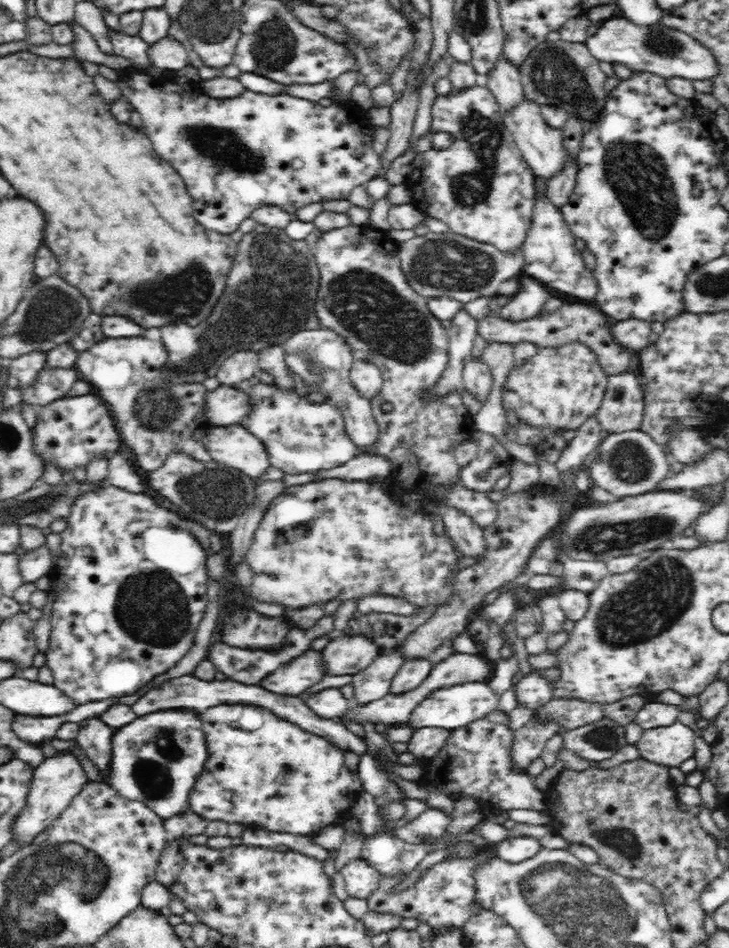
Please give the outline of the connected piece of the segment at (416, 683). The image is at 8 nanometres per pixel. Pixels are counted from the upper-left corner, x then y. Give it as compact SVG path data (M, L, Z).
M429 658L406 659L392 678L390 694L404 694L420 687L432 669Z

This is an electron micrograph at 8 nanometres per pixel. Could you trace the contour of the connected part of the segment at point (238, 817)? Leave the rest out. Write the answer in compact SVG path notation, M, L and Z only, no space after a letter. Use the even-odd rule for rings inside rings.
M252 704L219 705L214 708L206 709L203 713L199 713L199 716L202 719L202 731L204 732L206 739L208 758L204 770L202 770L202 774L198 777L198 780L192 787L189 796L189 810L209 821L221 820L222 822L230 824L237 822L248 828L264 829L268 832L282 832L296 834L297 836L309 836L313 833L318 833L321 828L330 826L330 824L342 824L342 822L348 818L350 808L354 804L354 801L364 791L363 784L357 773L344 767L344 751L341 748L330 744L330 741L327 741L325 737L318 736L317 733L308 732L292 721L279 717L277 713L273 713L270 709Z

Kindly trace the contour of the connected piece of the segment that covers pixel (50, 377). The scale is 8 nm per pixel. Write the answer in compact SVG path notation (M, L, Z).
M44 367L35 381L23 388L21 403L42 406L54 400L69 396L73 384L81 378L76 367L51 368Z

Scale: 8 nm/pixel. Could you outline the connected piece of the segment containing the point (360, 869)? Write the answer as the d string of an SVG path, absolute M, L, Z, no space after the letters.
M352 859L339 870L345 880L345 889L352 898L366 899L379 883L379 872L364 859Z

